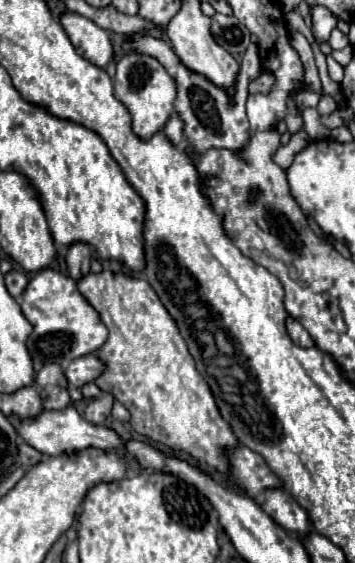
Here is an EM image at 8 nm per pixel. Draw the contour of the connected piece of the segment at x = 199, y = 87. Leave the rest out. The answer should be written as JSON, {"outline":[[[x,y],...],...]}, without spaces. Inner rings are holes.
{"outline":[[[133,34],[131,38],[127,38],[123,42],[123,50],[133,50],[137,54],[157,58],[165,66],[165,70],[173,76],[173,80],[177,84],[177,98],[175,98],[174,103],[175,112],[177,112],[177,118],[183,122],[185,136],[189,140],[189,148],[191,148],[193,154],[201,156],[209,148],[239,150],[249,142],[253,132],[251,132],[251,126],[249,126],[249,120],[247,120],[247,114],[245,114],[245,102],[247,102],[247,96],[249,96],[247,88],[249,88],[251,80],[255,80],[263,74],[257,46],[255,48],[249,46],[247,52],[243,54],[243,64],[239,66],[239,74],[237,74],[235,84],[233,84],[235,94],[229,94],[225,88],[213,84],[203,74],[197,74],[197,72],[189,70],[179,60],[179,56],[173,52],[173,48],[169,48],[169,44],[161,38],[155,38],[155,36],[149,36],[149,34]]]}

